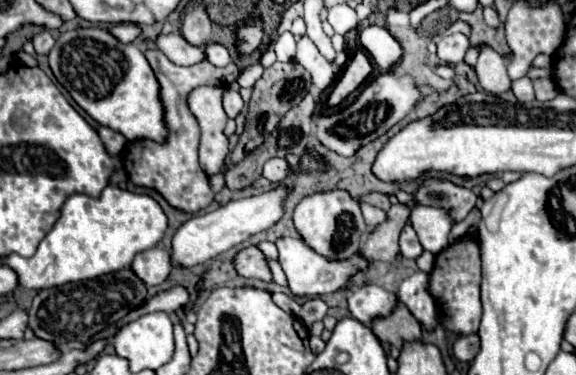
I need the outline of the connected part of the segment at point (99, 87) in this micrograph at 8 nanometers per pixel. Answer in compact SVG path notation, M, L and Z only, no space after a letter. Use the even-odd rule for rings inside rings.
M98 25L72 29L58 37L54 49L48 53L48 63L58 83L100 125L122 133L128 141L164 141L168 135L162 123L164 111L158 99L158 81L136 45L120 43Z

